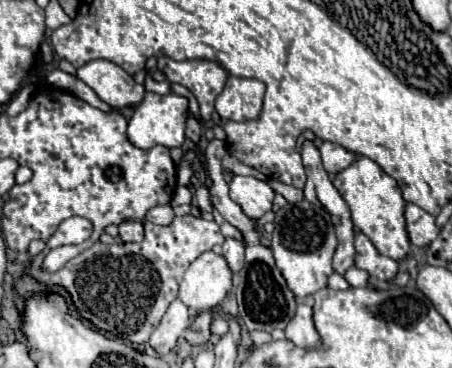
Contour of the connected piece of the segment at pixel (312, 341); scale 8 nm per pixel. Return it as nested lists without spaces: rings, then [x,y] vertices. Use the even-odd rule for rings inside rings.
[[[299,302],[297,316],[289,322],[289,328],[285,328],[285,336],[299,348],[319,348],[321,336],[313,322],[313,310],[309,304]]]

